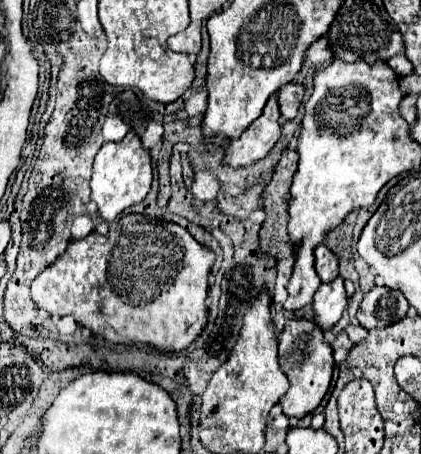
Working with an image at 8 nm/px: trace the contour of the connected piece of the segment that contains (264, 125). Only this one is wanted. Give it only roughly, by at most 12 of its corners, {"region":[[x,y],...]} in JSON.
{"region":[[273,94],[263,114],[237,140],[227,142],[223,164],[251,166],[281,136]]}

